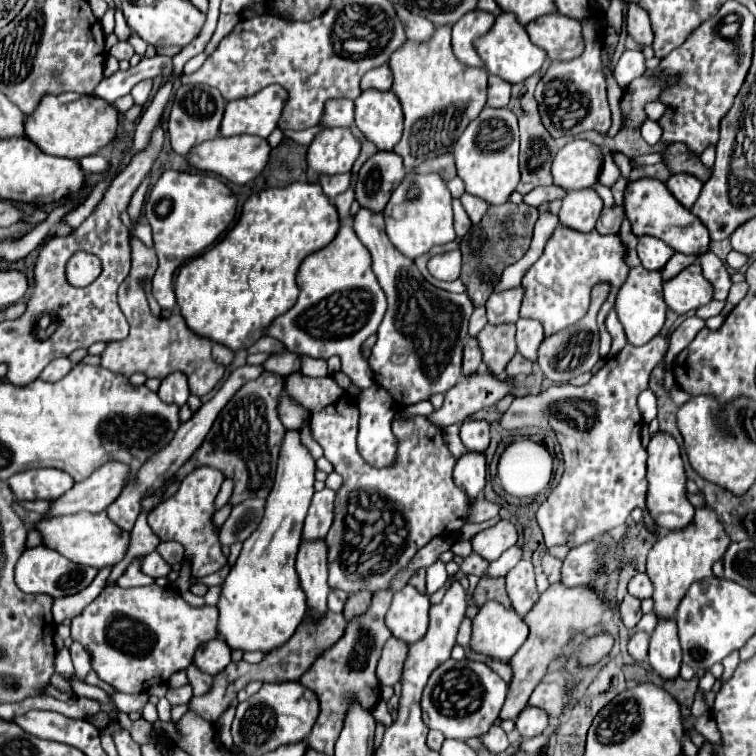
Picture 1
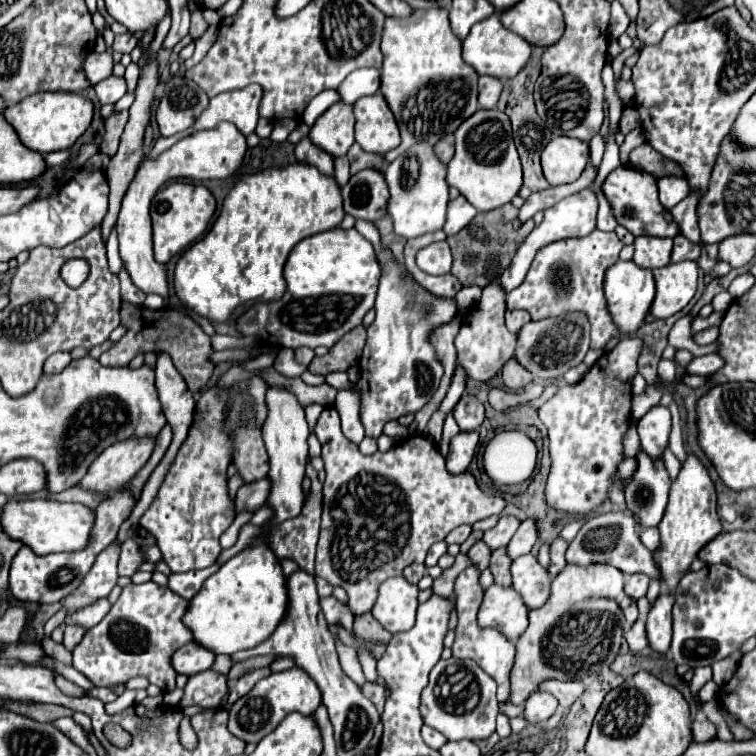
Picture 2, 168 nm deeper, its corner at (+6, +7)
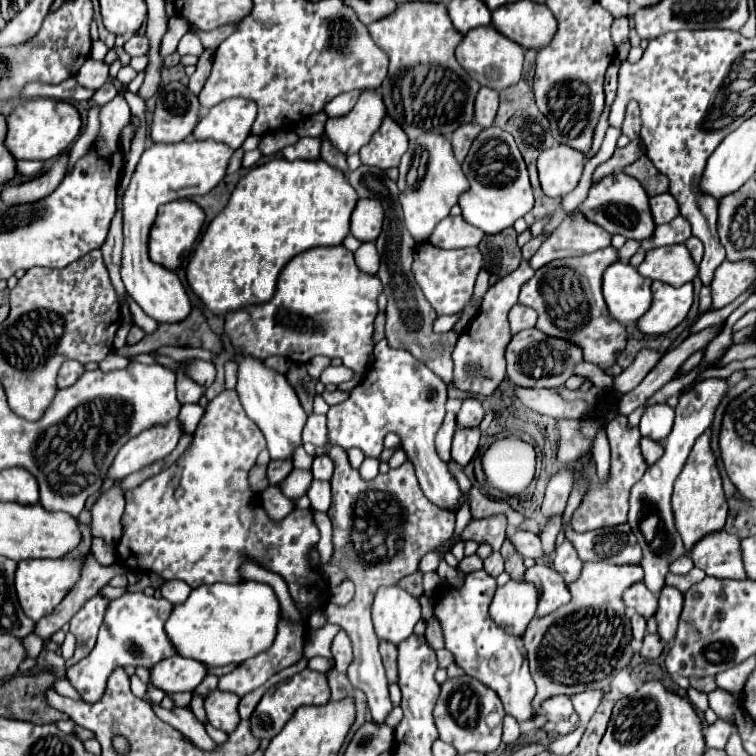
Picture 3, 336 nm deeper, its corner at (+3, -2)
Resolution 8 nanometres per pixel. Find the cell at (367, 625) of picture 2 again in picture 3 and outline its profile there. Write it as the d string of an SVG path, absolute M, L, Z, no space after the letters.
M381 641L379 643L379 653L383 657L383 667L385 667L389 683L397 683L399 673L397 673L397 649L395 649L395 645L387 643L387 641Z

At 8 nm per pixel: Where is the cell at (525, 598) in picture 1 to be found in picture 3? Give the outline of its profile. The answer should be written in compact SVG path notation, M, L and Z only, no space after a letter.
M537 563L535 567L527 569L525 579L531 579L531 583L535 583L539 587L539 609L537 609L539 617L549 615L551 611L559 609L561 605L565 605L571 599L567 583L549 565Z

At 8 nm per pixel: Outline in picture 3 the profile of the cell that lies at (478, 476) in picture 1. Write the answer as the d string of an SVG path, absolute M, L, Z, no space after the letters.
M475 427L457 429L455 437L453 437L453 449L451 449L453 461L457 461L461 467L465 467L471 461L471 457L475 455L477 445L479 445L479 429L475 429Z

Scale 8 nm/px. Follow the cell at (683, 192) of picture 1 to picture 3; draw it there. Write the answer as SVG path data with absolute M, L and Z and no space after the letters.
M663 193L663 195L655 195L649 199L649 209L653 215L655 225L663 225L669 223L671 219L675 219L679 215L679 205L675 203L675 199L671 199L671 195Z

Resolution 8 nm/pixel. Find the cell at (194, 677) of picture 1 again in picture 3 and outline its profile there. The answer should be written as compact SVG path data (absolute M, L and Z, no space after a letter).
M215 689L213 693L209 693L209 697L205 699L205 711L209 717L209 723L215 729L221 729L225 733L231 733L237 729L239 725L239 697L231 695L231 693L223 693L219 689Z

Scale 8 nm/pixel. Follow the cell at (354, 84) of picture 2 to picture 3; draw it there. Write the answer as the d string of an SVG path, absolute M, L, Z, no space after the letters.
M357 89L357 91L341 93L341 95L337 95L335 99L331 99L331 101L323 107L323 113L327 111L327 117L341 117L341 115L347 115L347 113L353 109L357 97L359 97L359 89Z

